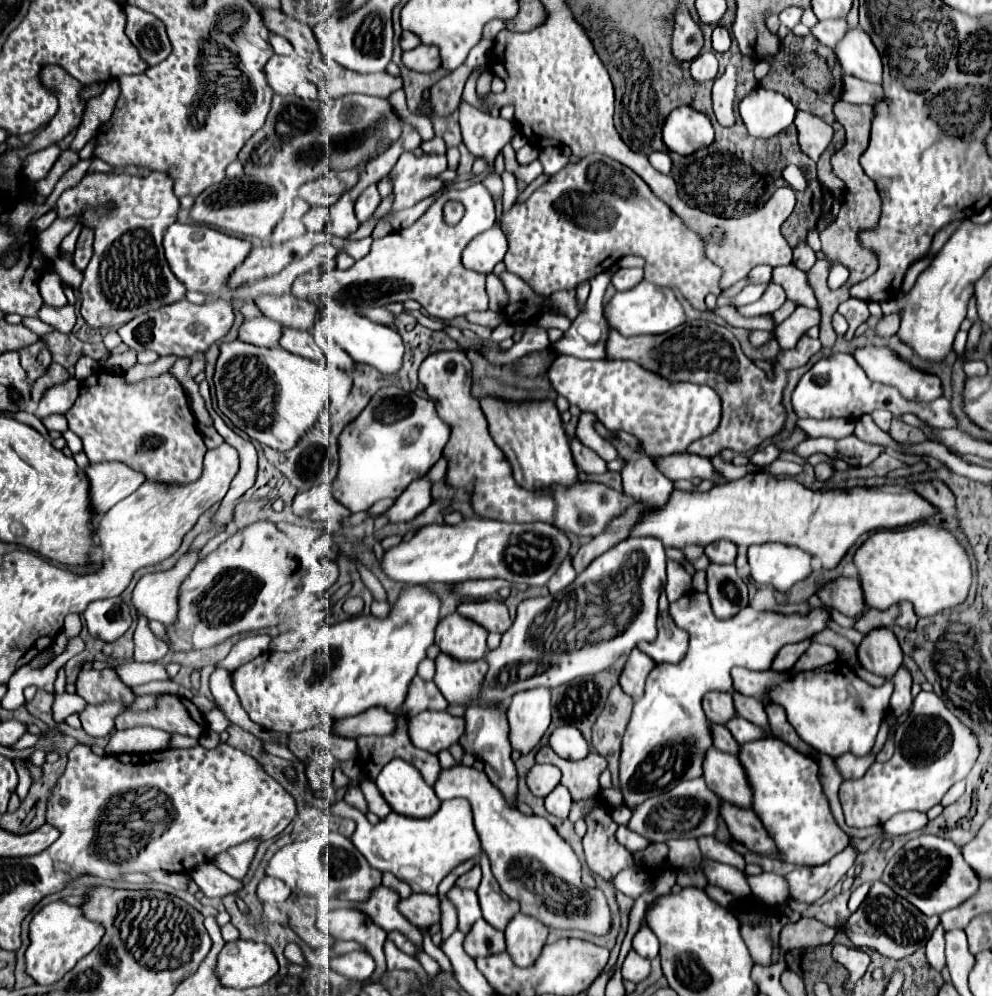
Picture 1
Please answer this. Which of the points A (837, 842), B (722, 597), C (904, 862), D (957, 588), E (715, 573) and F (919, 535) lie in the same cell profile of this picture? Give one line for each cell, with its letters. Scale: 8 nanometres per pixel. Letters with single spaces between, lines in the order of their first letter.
A
B E
C
D F

